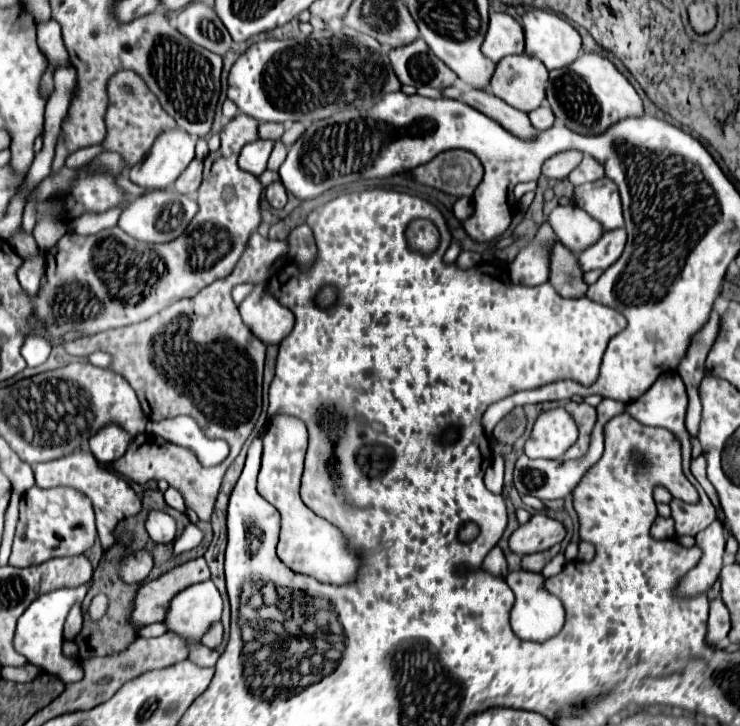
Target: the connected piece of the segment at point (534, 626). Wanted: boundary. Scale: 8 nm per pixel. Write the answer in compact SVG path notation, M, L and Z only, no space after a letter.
M514 571L514 573L508 573L506 577L506 583L515 595L514 607L510 613L510 625L512 625L512 631L524 641L542 643L554 637L564 625L564 607L560 599L556 599L552 593L544 589L544 581L546 581L544 575L528 573L528 571Z

